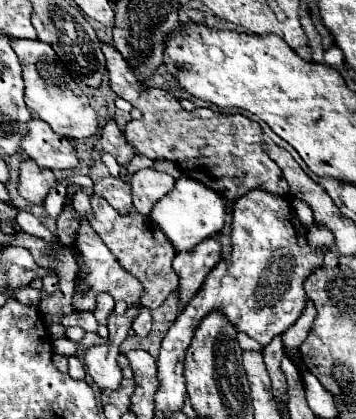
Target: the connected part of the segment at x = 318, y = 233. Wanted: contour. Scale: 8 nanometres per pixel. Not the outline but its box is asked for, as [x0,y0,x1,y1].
[308,226,334,250]

